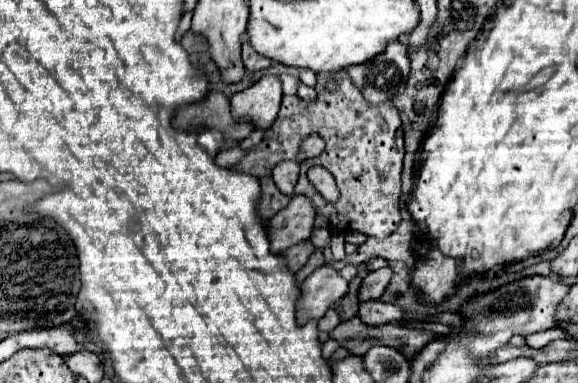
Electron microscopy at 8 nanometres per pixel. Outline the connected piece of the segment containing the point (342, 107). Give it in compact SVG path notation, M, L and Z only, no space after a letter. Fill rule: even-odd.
M339 70L335 74L317 74L317 100L315 102L305 102L299 96L283 96L283 104L279 110L277 120L273 122L273 126L265 132L263 142L259 142L257 146L253 146L251 150L247 150L247 156L235 166L241 172L253 174L259 178L261 182L261 206L259 206L259 214L263 220L269 220L271 216L275 216L283 206L289 204L289 196L281 194L279 188L275 186L273 178L271 178L271 170L281 162L281 160L293 160L299 156L299 146L301 142L311 136L311 134L319 134L325 140L325 150L315 156L315 158L307 158L301 162L301 174L299 180L295 184L295 192L297 194L305 194L313 200L313 206L317 210L317 218L315 218L315 226L325 226L329 230L337 230L337 232L361 232L365 236L373 236L373 238L387 238L389 234L393 234L401 222L401 210L399 210L399 196L401 196L401 166L403 166L403 140L401 140L401 120L397 114L397 108L391 102L385 102L381 106L371 106L363 100L363 94L353 86L351 78L347 78L345 70ZM327 78L335 78L339 82L339 90L337 92L327 92L325 90L325 82ZM311 166L325 166L337 180L337 188L341 192L337 202L327 202L323 200L323 196L317 192L317 188L307 180L307 170ZM379 174L385 174L385 180L379 180Z

